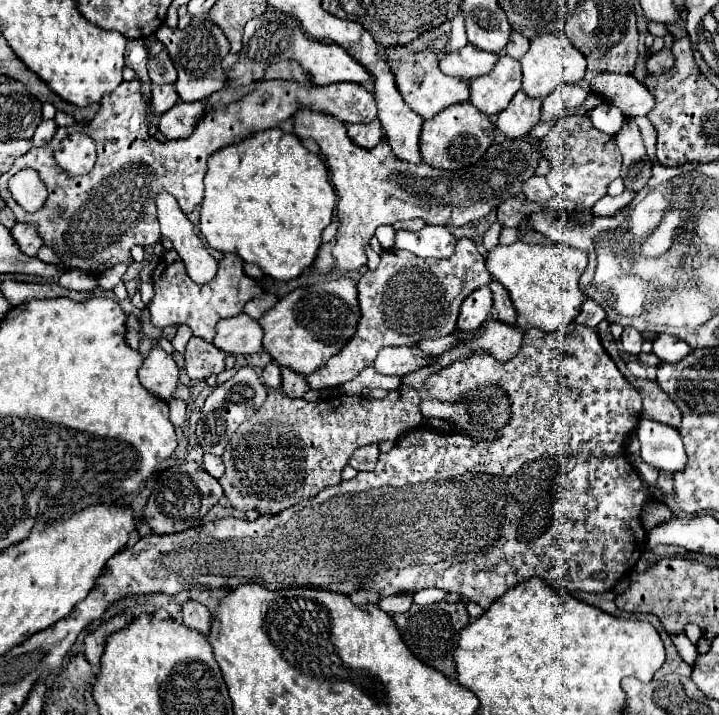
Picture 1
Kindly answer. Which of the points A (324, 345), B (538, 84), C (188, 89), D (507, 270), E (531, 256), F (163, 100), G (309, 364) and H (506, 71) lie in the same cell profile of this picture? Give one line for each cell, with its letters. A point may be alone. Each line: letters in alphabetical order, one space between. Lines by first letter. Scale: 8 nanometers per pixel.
A G
B
C
D E
F
H

